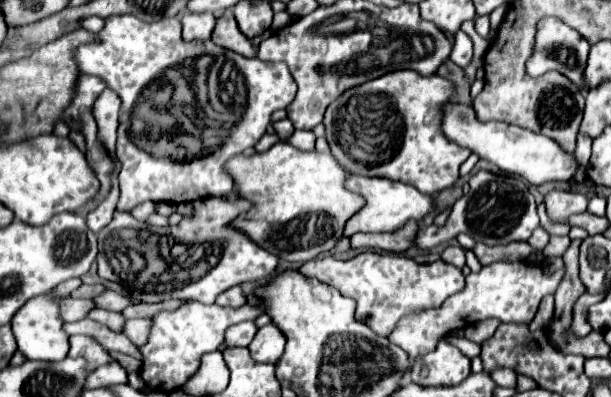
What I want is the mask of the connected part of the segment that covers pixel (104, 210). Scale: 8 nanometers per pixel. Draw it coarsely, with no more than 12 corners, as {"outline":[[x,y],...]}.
{"outline":[[118,168],[112,174],[112,190],[86,214],[88,228],[100,232],[112,222],[118,202]]}

